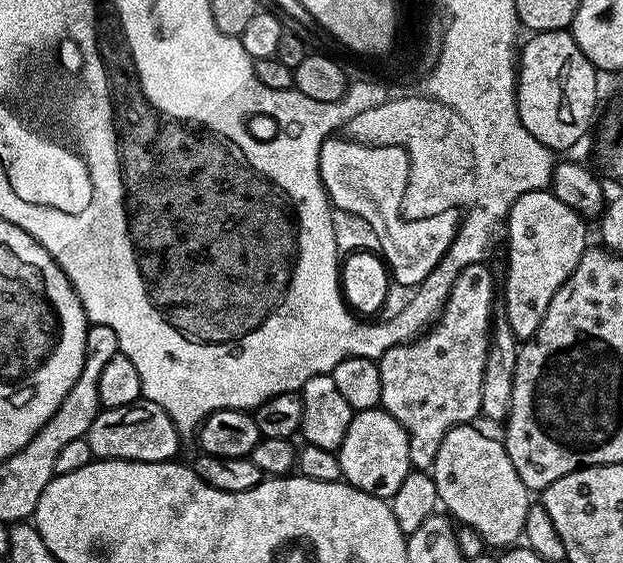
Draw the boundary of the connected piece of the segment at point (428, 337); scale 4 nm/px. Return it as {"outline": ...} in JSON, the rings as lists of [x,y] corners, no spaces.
{"outline":[[[482,260],[471,262],[447,291],[443,311],[426,332],[409,342],[398,342],[377,359],[381,376],[381,406],[405,428],[409,439],[411,465],[416,470],[430,471],[437,448],[445,440],[445,432],[476,421],[481,414],[481,380],[485,376],[485,360],[491,343],[491,310],[497,304],[497,286],[491,270]]]}

